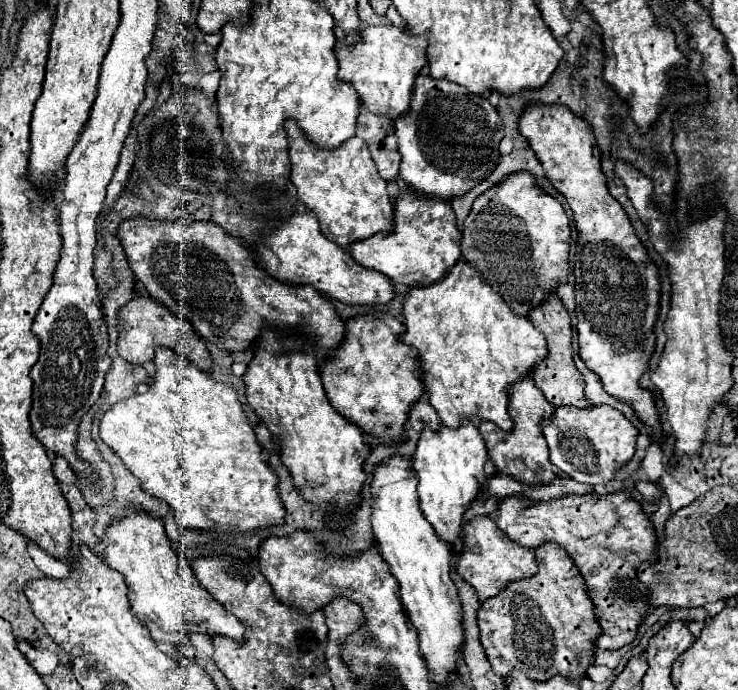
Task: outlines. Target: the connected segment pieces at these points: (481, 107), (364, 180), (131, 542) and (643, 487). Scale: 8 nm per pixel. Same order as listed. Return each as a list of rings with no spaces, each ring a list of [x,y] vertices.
[[[429,75],[417,77],[415,91],[411,97],[411,109],[395,121],[395,135],[401,153],[399,177],[411,191],[423,193],[425,197],[453,201],[455,197],[461,197],[463,193],[473,189],[473,185],[477,185],[479,181],[487,179],[491,169],[495,169],[499,161],[499,141],[503,139],[503,129],[499,129],[501,119],[485,97],[467,95],[469,95],[467,89],[451,81],[445,79],[437,81],[431,79]]]
[[[295,121],[285,123],[287,139],[289,139],[289,157],[291,157],[291,183],[297,187],[299,201],[317,215],[319,227],[327,239],[337,243],[341,249],[349,251],[351,243],[359,239],[369,239],[375,233],[391,233],[393,231],[393,203],[387,193],[387,183],[379,179],[375,163],[369,155],[367,143],[359,137],[347,139],[339,149],[323,151],[317,149],[307,137],[303,137],[303,131],[297,127]]]
[[[127,511],[121,521],[107,529],[103,561],[125,577],[131,611],[153,631],[153,637],[163,635],[165,645],[185,645],[189,641],[189,633],[193,631],[205,633],[209,639],[223,635],[239,643],[245,641],[243,623],[235,615],[227,613],[225,607],[201,587],[191,565],[183,557],[175,555],[163,523],[157,517],[143,511]]]
[[[637,483],[637,491],[647,501],[657,501],[659,499],[659,487],[657,487],[657,483]]]

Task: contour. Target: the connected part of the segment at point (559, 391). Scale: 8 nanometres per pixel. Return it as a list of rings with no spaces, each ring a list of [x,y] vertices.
[[[549,295],[547,301],[541,307],[531,309],[529,313],[531,323],[535,325],[535,329],[539,329],[545,339],[547,339],[547,347],[549,347],[549,355],[545,361],[541,361],[535,371],[533,371],[533,381],[535,385],[541,389],[541,393],[545,395],[545,399],[553,405],[553,407],[563,407],[563,405],[573,405],[573,407],[581,407],[587,409],[589,403],[585,399],[583,393],[583,375],[579,373],[579,369],[573,363],[573,349],[571,349],[571,319],[567,315],[567,309],[561,305],[557,295]]]

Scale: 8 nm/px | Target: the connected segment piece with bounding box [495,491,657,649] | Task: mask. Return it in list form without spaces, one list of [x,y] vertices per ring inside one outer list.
[[[609,493],[609,495],[567,495],[553,499],[549,503],[531,503],[523,497],[507,497],[503,505],[499,505],[499,513],[495,515],[497,527],[509,535],[511,541],[527,547],[527,549],[537,549],[539,545],[551,541],[569,553],[569,557],[575,561],[577,569],[587,581],[587,593],[595,605],[595,615],[597,621],[603,629],[601,637],[597,639],[599,649],[621,649],[623,645],[629,645],[635,635],[639,625],[645,621],[647,613],[651,613],[651,607],[647,605],[649,601],[649,589],[637,579],[637,567],[645,561],[655,563],[657,561],[657,535],[643,513],[641,505],[631,499],[627,493]]]

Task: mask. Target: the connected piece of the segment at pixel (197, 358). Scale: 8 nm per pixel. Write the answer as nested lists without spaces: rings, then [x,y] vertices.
[[[135,297],[131,299],[119,313],[119,341],[117,341],[117,353],[133,363],[133,365],[145,365],[147,361],[153,361],[155,347],[169,347],[181,357],[187,357],[197,369],[203,369],[205,373],[211,371],[213,359],[205,345],[205,341],[193,331],[191,323],[183,321],[169,309],[165,309],[159,301],[151,297]]]

